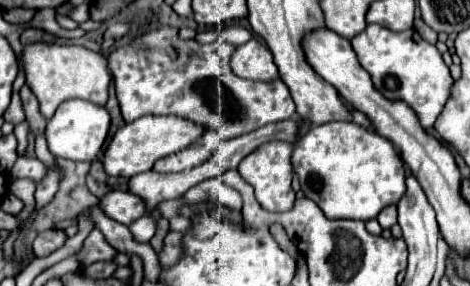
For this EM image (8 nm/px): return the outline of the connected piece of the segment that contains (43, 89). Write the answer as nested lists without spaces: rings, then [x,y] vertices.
[[[31,42],[23,46],[21,66],[25,74],[25,84],[37,96],[41,114],[49,120],[57,106],[69,98],[89,100],[93,104],[105,106],[111,74],[107,68],[107,58],[103,54],[91,52],[83,46],[65,46],[65,44],[47,44],[47,42]]]

